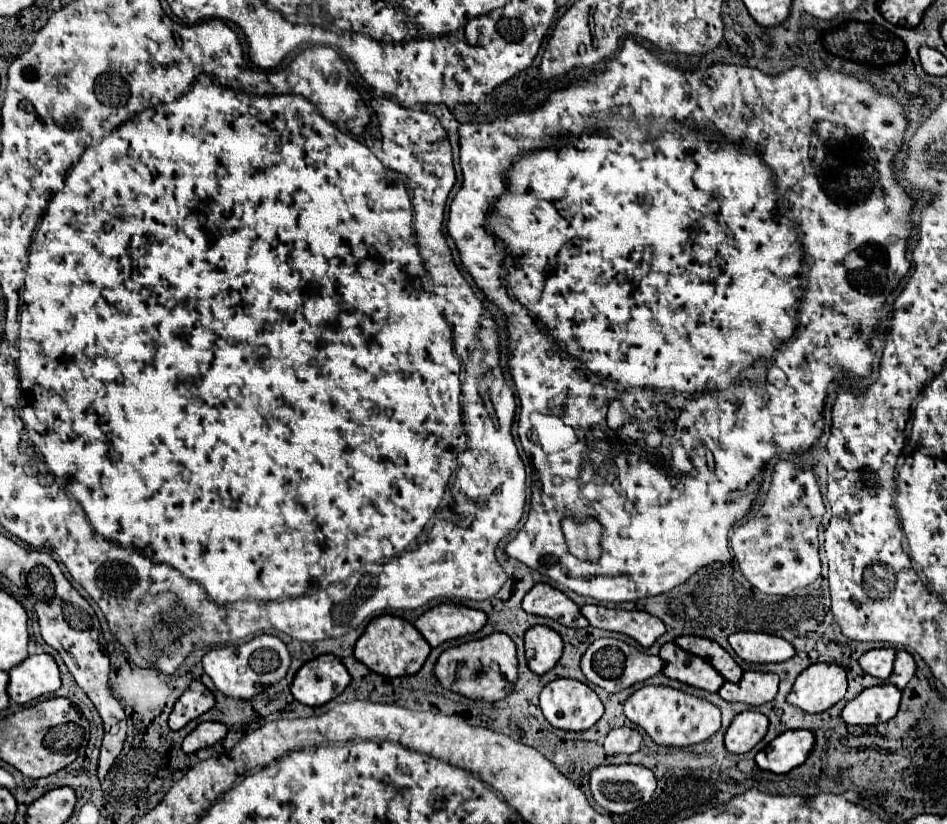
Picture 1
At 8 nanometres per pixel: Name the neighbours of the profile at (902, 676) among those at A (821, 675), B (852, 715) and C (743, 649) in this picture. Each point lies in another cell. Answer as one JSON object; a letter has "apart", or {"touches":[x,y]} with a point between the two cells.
{"A":"apart","B":{"touches":[893,685]},"C":"apart"}

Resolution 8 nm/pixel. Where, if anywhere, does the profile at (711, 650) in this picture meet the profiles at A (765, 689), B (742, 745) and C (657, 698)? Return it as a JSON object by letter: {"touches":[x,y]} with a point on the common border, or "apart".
{"A":{"touches":[736,681]},"B":"apart","C":"apart"}

